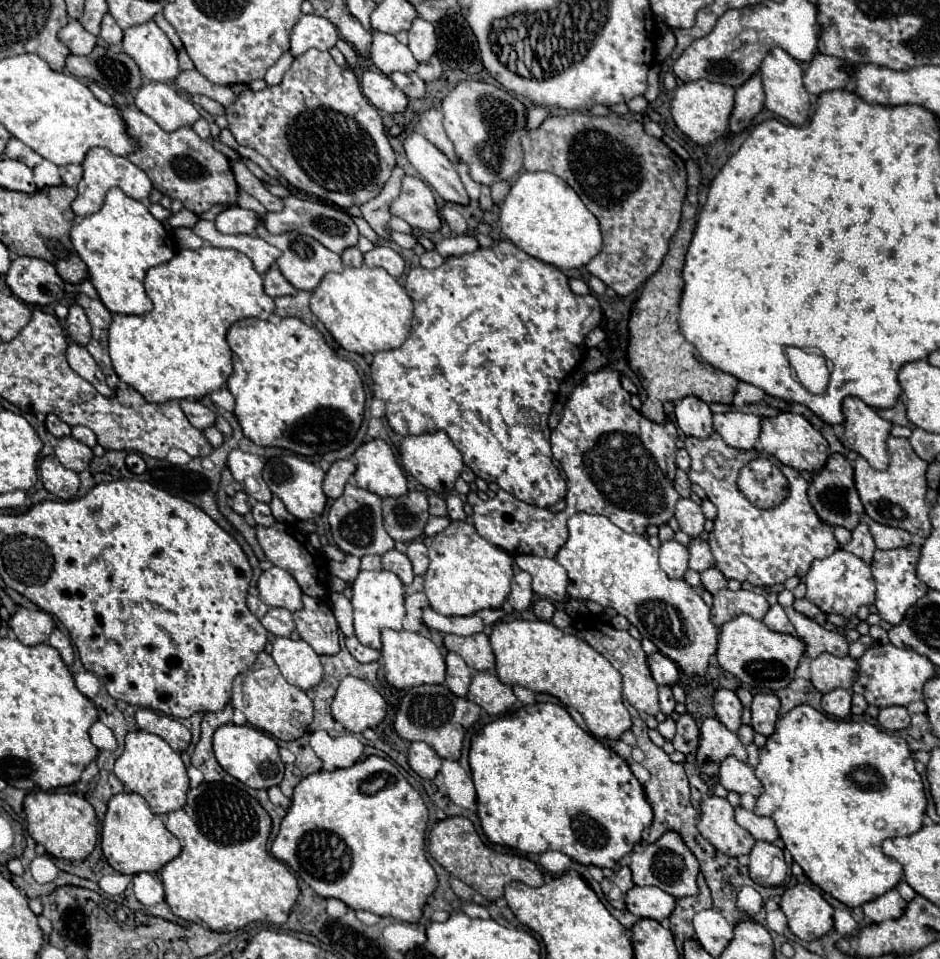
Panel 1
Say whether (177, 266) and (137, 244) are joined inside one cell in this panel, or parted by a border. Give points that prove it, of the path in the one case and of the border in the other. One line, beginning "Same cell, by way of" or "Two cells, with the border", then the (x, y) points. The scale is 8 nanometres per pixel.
Two cells, with the border (113, 314), (144, 315), (144, 313), (149, 313), (153, 309), (153, 303), (148, 295), (146, 295), (143, 281), (148, 269), (170, 261), (177, 249)

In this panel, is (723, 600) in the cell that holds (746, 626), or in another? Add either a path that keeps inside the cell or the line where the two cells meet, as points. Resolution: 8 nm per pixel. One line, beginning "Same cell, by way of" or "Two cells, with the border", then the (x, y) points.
Two cells, with the border (720, 630), (724, 623), (735, 619), (738, 615), (746, 614), (754, 619), (763, 620)

